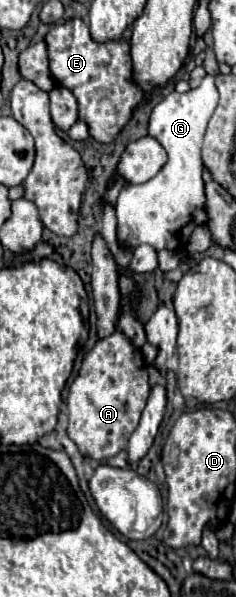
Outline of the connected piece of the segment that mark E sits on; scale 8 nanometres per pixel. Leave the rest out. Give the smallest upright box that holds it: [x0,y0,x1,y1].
[44,18,144,142]

